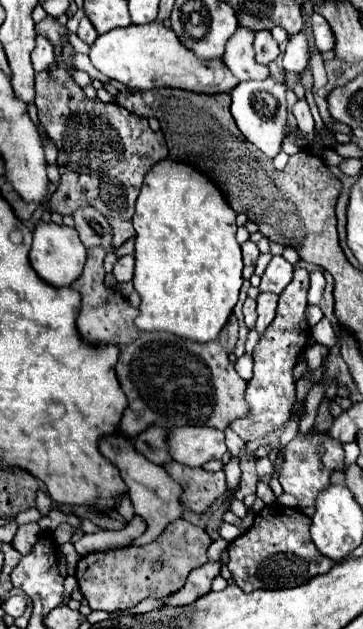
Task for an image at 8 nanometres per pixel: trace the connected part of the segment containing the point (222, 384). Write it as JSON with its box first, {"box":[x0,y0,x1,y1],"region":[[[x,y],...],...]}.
{"box":[72,247,246,439],"region":[[[100,247],[88,249],[84,273],[72,283],[72,289],[82,295],[82,309],[76,327],[84,343],[94,347],[116,345],[120,349],[116,375],[122,391],[128,397],[128,407],[122,413],[118,433],[134,439],[150,425],[196,425],[224,431],[234,419],[246,415],[246,381],[240,379],[228,359],[238,339],[238,321],[230,319],[220,331],[220,337],[210,343],[194,343],[162,331],[138,331],[132,323],[138,315],[138,309],[134,309],[128,299],[116,295],[110,287],[104,285],[104,255],[106,253]]]}

